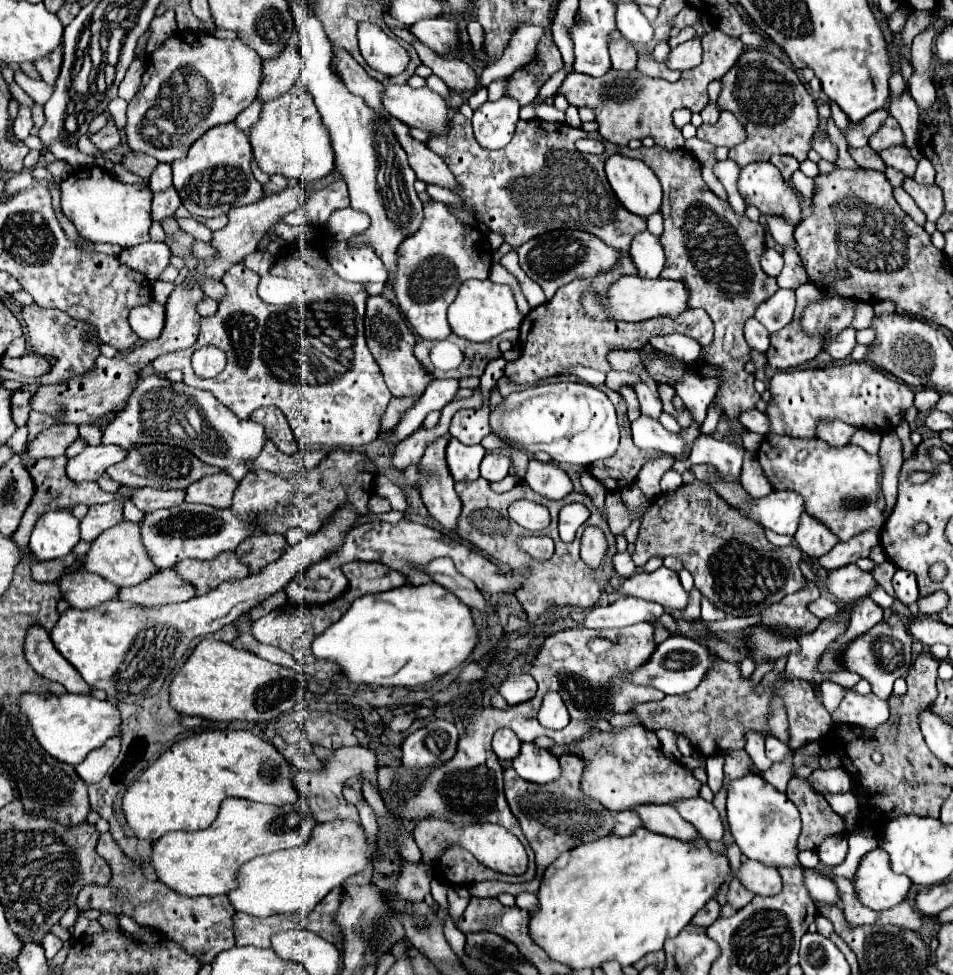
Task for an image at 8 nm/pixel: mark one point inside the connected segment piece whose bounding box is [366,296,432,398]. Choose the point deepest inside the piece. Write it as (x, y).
(390, 340)

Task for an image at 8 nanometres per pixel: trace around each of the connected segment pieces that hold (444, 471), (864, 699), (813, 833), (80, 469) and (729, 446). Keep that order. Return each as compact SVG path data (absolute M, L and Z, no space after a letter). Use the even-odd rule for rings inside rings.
M444 434L430 442L420 460L420 494L428 508L428 512L450 532L454 532L454 524L458 522L458 512L462 510L458 494L454 492L454 478L450 476L446 464L446 446L450 442L450 434Z
M846 690L846 696L832 712L832 720L858 724L866 730L872 730L888 720L888 704L886 700L878 700L878 696L874 694L862 696L852 690Z
M801 778L790 779L786 794L802 814L798 850L816 850L828 836L846 832L844 818L830 808L824 796L812 788L801 788Z
M86 446L78 456L68 460L66 474L74 482L98 480L108 466L118 464L126 458L126 450L118 446Z
M700 436L694 442L692 448L692 456L689 456L684 462L676 462L672 469L682 474L685 470L702 462L710 462L714 464L730 482L734 482L734 478L738 476L738 462L742 462L744 458L744 448L734 444L734 442L726 442L726 440L714 440L712 436Z

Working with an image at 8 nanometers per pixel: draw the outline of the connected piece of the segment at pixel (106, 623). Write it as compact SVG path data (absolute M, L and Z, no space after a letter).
M344 504L318 532L306 534L296 546L290 546L278 560L264 566L258 574L226 580L208 594L190 598L188 602L144 608L122 600L110 600L94 610L68 608L50 630L50 638L56 650L92 688L104 690L108 698L116 698L116 702L142 702L160 692L166 676L170 676L174 666L184 658L194 638L234 624L242 614L260 606L268 596L284 590L292 580L298 580L310 566L338 552L346 534L356 528L362 518L364 514L358 514L352 504Z

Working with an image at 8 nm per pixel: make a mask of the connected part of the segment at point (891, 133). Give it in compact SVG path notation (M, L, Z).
M890 116L882 128L870 138L870 148L876 150L876 152L882 152L886 148L892 148L892 146L902 146L904 144L904 134L902 134L902 128L900 124Z

